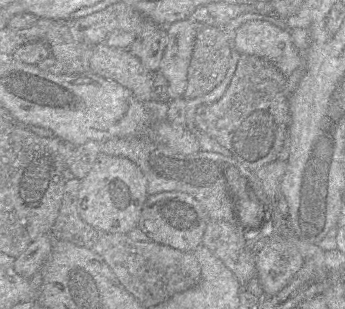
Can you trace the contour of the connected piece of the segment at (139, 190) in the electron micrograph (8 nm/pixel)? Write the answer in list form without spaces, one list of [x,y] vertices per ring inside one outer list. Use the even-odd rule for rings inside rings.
[[[101,153],[91,171],[81,181],[77,207],[81,218],[94,228],[102,232],[128,234],[134,228],[140,227],[141,213],[148,197],[147,178],[133,161]]]

